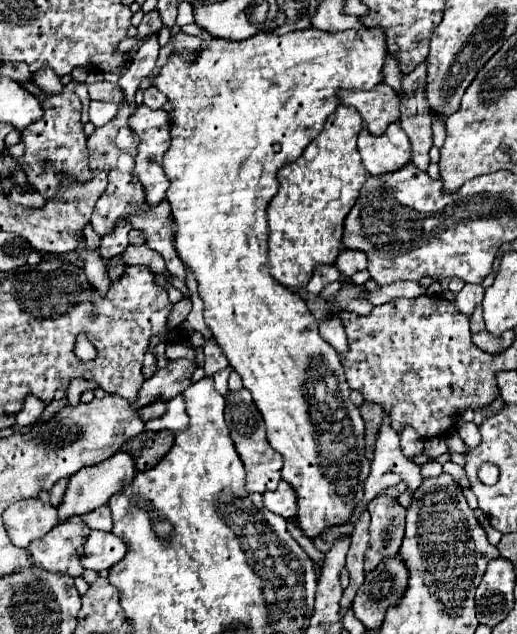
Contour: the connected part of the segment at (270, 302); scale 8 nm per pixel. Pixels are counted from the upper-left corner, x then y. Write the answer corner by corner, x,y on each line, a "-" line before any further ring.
380,27
372,29
348,29
348,31
320,31
320,29
306,29
306,31
296,31
296,33
286,33
286,35
254,35
252,39
246,41
222,41
222,39
210,39
210,45
206,51
200,53
200,57
188,65
184,63
182,55
176,51
168,57
166,67
160,71
160,75
154,79
154,87
158,87
174,105
172,117
172,147
164,155
164,171
170,179
170,189
168,189
168,203
172,207
172,215
178,223
178,233
176,233
176,251
180,259
194,271
198,279
198,295
204,301
204,319
206,325
210,327
214,339
226,353
232,369
242,377
244,387
252,393
254,403
258,411
262,413
262,419
266,423
266,435
268,443
284,457
284,467
282,467
282,479
292,485
298,501
298,513
296,521
298,527
302,529
302,535
308,539
320,537
328,527
332,525
344,525
350,521
356,505
364,497
364,479
370,475
370,461
364,459
364,421
360,417
358,407
352,405
350,401
350,387
344,379
344,367
340,363
338,353
330,343
326,343
318,335
318,323
314,315
308,311
306,303
288,287
276,283
270,275
268,269
268,219
266,219
266,207
272,201
272,197
278,193
278,181
276,181
276,171
300,157
300,153
308,147
308,143
320,133
324,127
326,119
330,113
336,111
340,105
338,91
340,89
372,89
378,83
384,81
382,67
384,59
388,55
386,49
386,37

